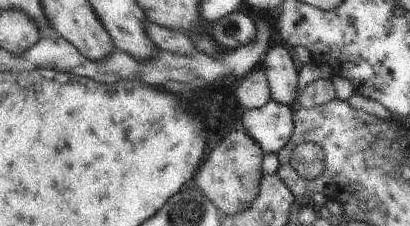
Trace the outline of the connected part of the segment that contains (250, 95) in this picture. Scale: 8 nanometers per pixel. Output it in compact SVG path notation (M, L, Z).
M261 66L254 68L242 79L236 97L245 109L262 107L271 100L269 83Z

